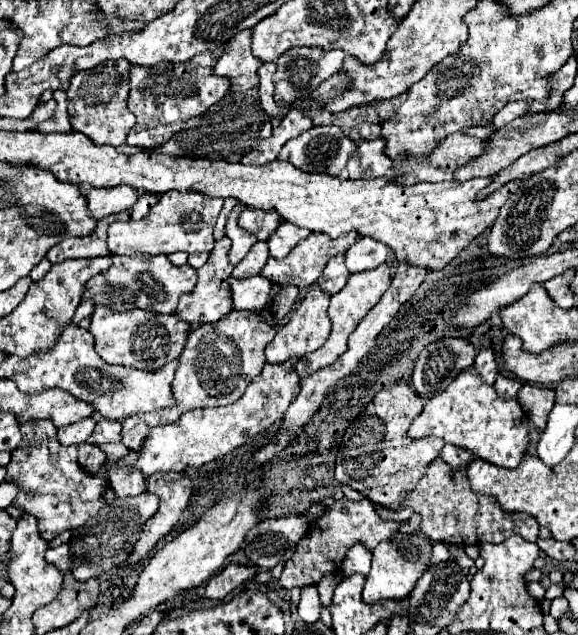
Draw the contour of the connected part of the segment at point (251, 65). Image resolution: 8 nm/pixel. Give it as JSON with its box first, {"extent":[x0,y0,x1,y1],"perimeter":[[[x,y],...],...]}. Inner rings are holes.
{"extent":[214,29,264,91],"perimeter":[[[246,29],[236,33],[227,42],[224,55],[214,67],[214,75],[228,77],[232,91],[244,91],[258,85],[258,69],[262,67],[262,63],[264,61],[254,57],[250,51],[250,29]]]}

